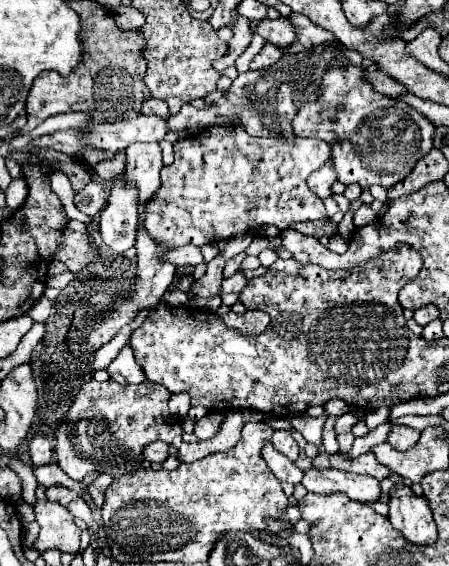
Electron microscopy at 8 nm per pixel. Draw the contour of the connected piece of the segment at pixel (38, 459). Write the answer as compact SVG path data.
M34 435L32 443L29 445L29 457L36 466L44 466L54 462L54 449L50 445L50 441L44 435Z

